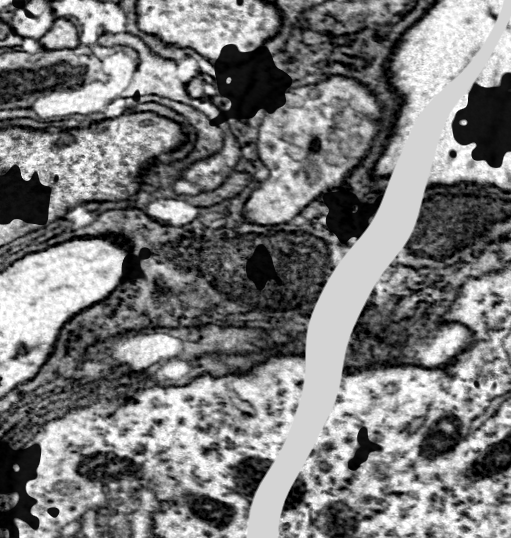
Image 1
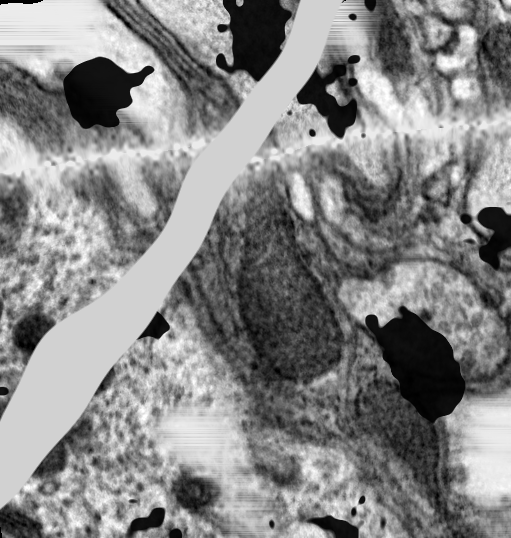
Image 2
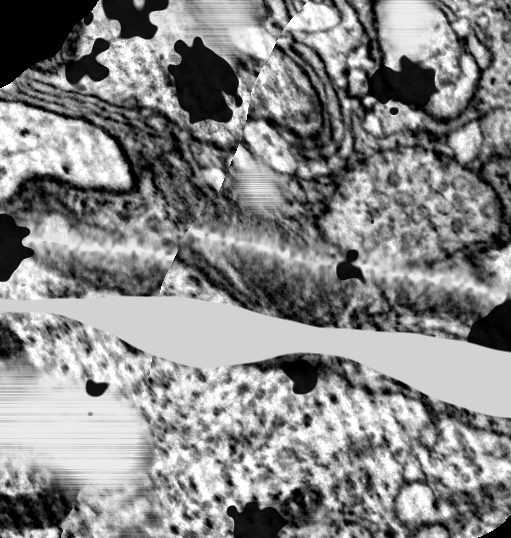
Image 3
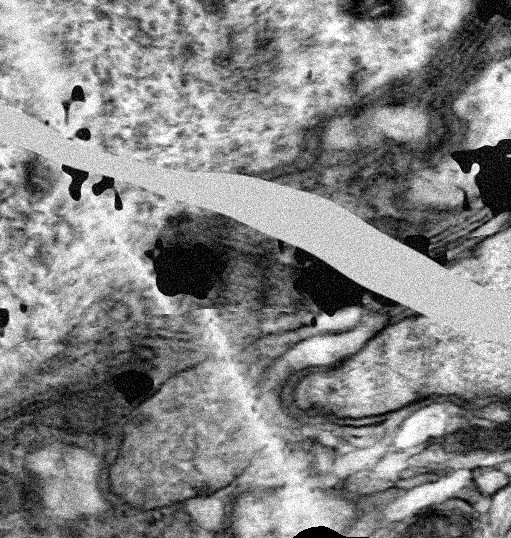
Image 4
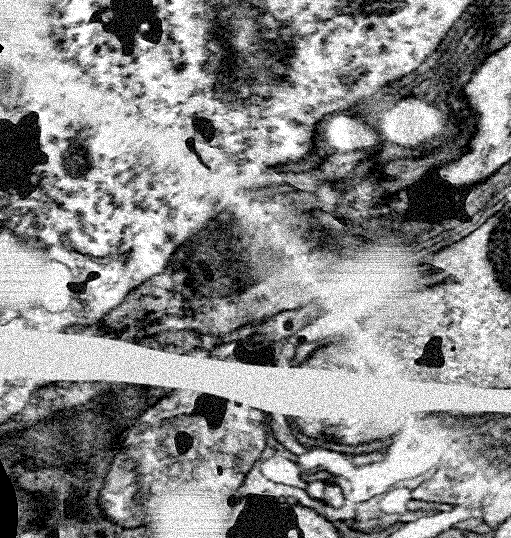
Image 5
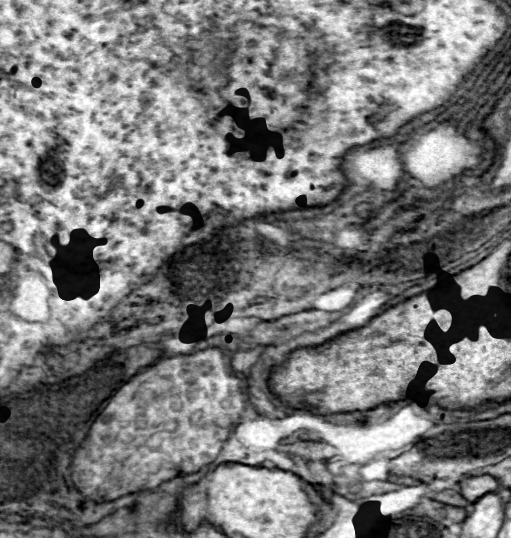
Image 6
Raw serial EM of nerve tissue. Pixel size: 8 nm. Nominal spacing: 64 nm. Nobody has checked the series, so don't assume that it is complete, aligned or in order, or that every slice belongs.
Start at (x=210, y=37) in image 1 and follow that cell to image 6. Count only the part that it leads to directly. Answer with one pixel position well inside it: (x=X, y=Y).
(x=258, y=509)

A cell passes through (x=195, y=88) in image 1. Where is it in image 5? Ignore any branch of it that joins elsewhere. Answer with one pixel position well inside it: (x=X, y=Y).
(x=333, y=495)

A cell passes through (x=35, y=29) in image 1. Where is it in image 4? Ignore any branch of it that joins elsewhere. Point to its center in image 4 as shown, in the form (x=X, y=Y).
(x=507, y=503)

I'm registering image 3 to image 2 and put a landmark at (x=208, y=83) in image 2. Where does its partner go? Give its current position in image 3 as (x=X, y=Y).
(x=145, y=118)

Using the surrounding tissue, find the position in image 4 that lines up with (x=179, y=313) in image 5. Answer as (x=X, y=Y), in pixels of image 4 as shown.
(x=173, y=337)

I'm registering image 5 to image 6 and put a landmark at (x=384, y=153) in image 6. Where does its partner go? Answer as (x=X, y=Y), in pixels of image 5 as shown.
(x=365, y=121)

